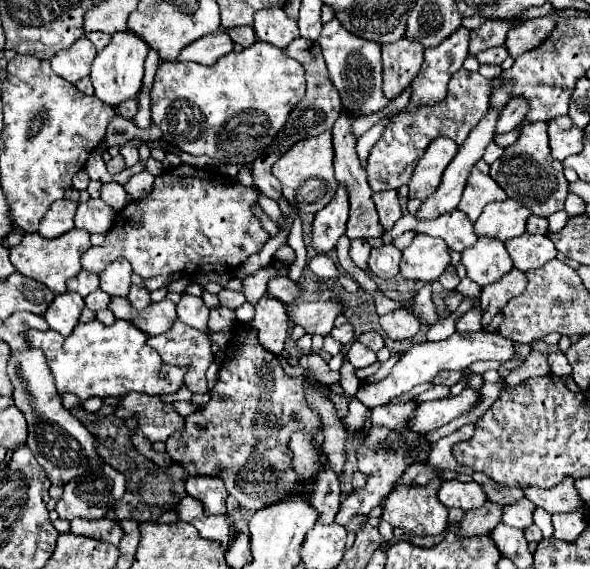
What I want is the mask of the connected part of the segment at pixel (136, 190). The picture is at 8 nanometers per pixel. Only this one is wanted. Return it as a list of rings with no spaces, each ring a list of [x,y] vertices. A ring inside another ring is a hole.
[[[144,171],[144,173],[132,175],[132,177],[126,181],[124,189],[126,189],[126,193],[128,193],[134,201],[138,201],[138,199],[142,199],[142,197],[146,197],[146,195],[150,193],[152,185],[154,185],[154,175],[150,175],[148,171]]]

